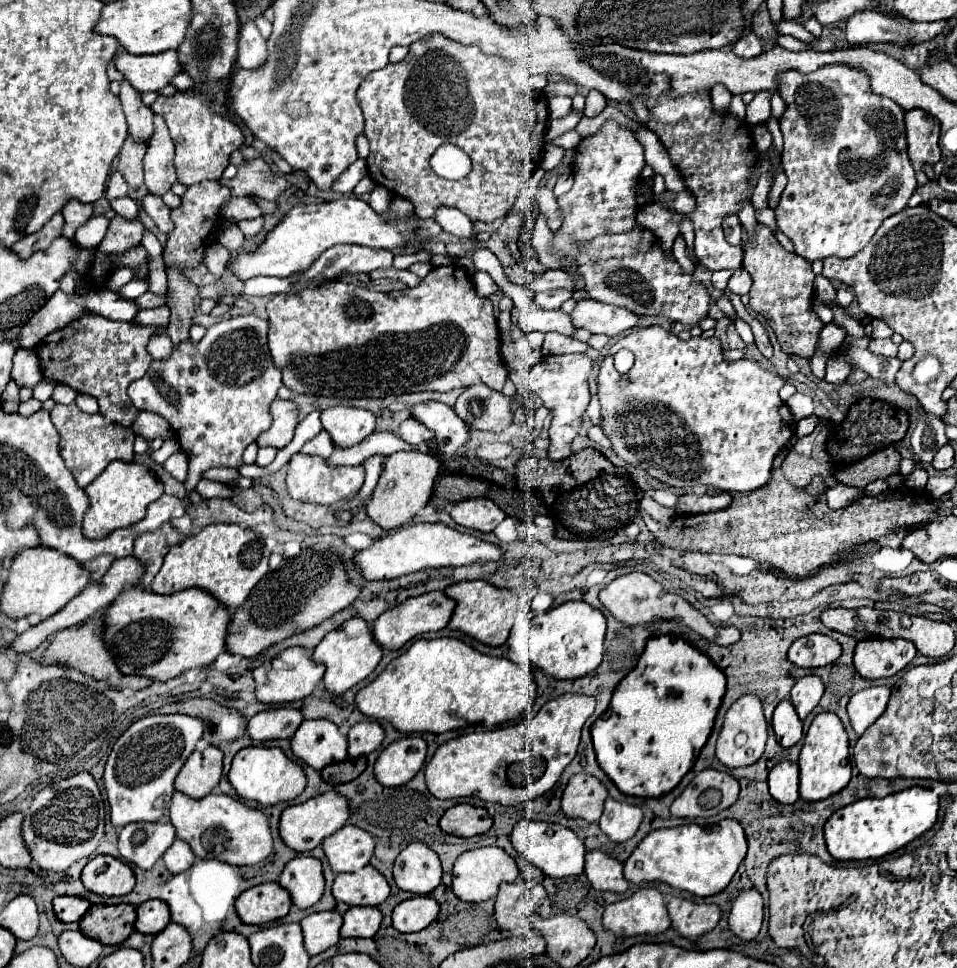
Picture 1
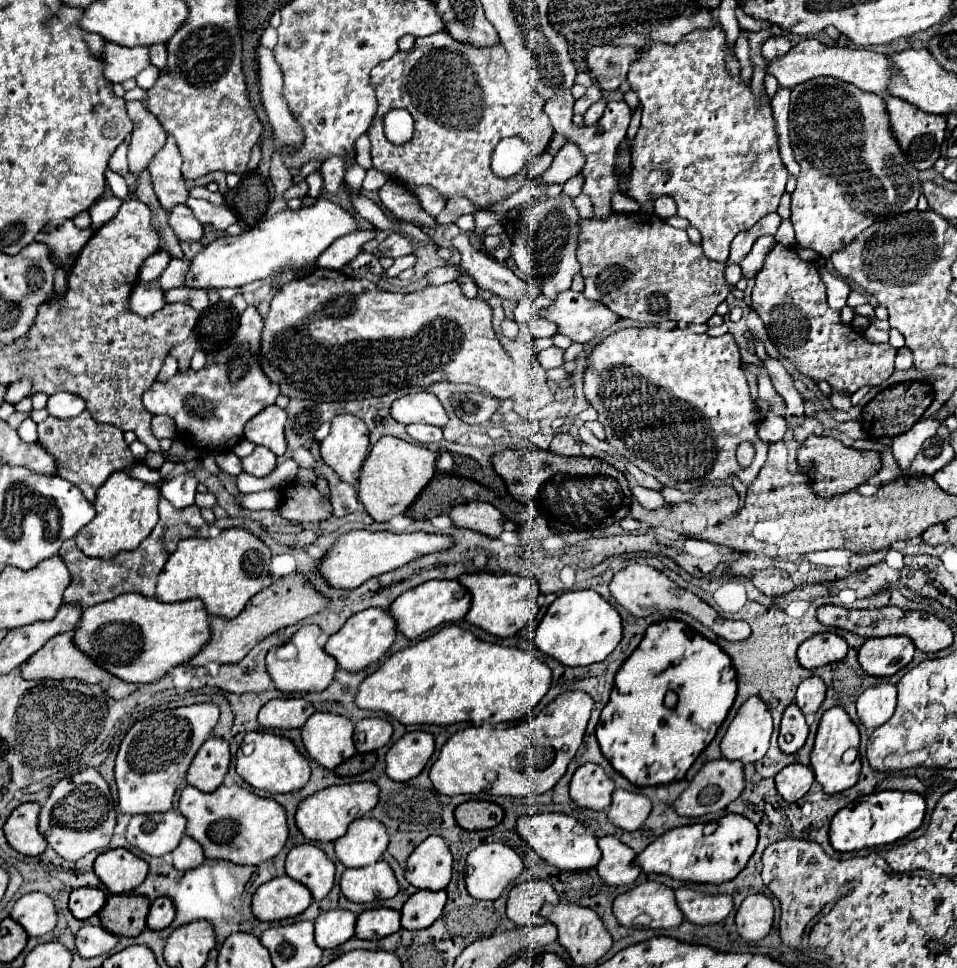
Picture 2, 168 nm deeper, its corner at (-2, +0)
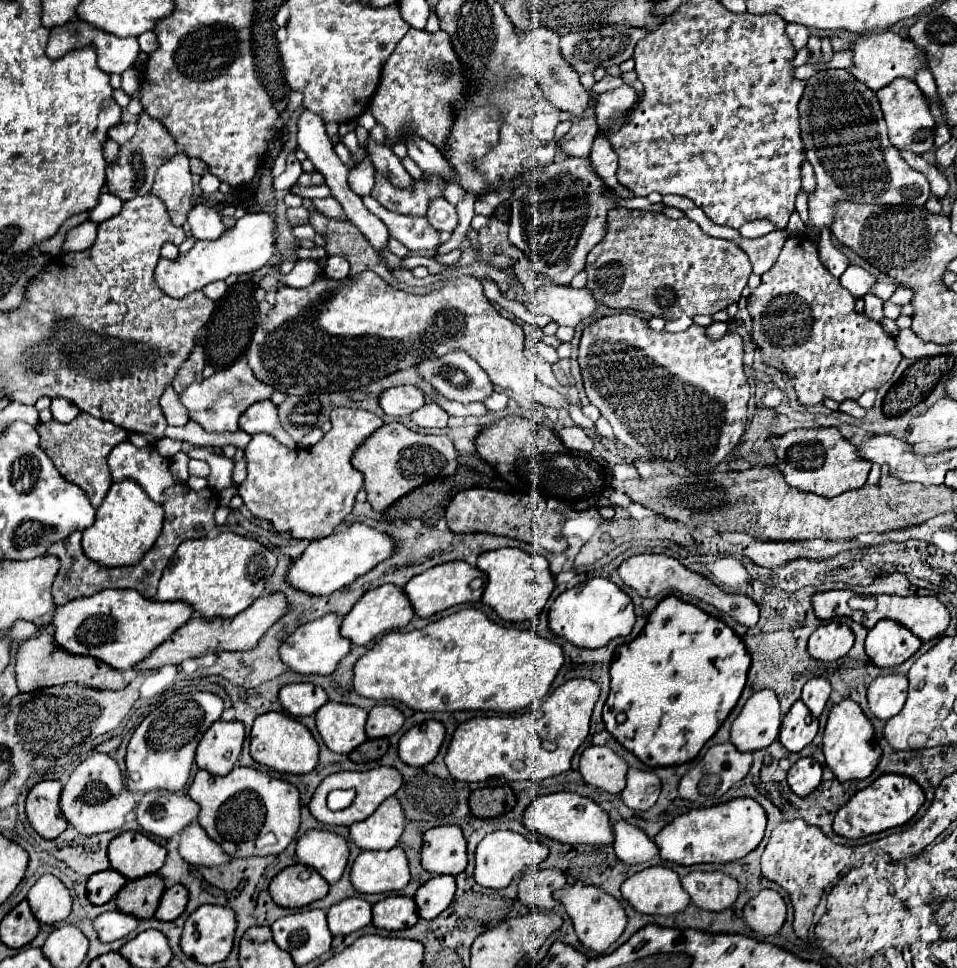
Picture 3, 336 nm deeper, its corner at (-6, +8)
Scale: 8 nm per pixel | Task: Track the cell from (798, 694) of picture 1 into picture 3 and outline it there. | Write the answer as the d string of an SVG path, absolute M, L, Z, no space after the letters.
M819 676L819 678L811 678L805 686L803 686L803 694L801 700L805 702L805 706L811 710L811 714L819 716L829 700L831 694L831 684L827 678Z

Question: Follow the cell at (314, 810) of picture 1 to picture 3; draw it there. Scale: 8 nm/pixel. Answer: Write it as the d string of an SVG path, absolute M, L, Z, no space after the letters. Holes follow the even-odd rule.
M377 766L377 768L371 768L371 770L365 770L365 772L337 772L337 774L331 774L327 776L315 790L311 802L309 802L309 810L311 814L323 822L323 824L331 824L331 826L351 826L353 822L359 822L359 820L365 820L367 816L371 816L383 800L387 800L389 796L393 796L403 784L403 778L401 778L401 772L397 768L391 768L391 766ZM335 788L355 788L357 790L357 798L351 806L343 808L343 810L337 810L337 812L331 812L327 808L327 794Z

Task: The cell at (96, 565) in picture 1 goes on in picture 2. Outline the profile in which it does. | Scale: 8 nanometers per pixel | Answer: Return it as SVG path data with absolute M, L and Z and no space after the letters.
M165 498L159 500L159 522L153 528L153 532L139 544L135 550L123 550L115 554L113 558L91 558L85 556L79 546L75 544L75 538L65 542L59 550L59 556L65 560L73 582L65 590L63 602L79 602L81 606L95 606L105 600L113 600L119 594L125 592L137 592L143 596L155 596L155 586L157 586L157 576L163 570L167 558L175 550L177 542L183 538L207 538L209 536L209 524L201 518L197 506L189 506L183 510L175 510Z

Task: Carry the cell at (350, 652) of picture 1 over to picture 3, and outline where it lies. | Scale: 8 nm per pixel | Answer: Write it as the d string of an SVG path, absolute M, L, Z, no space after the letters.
M385 584L381 588L373 588L367 590L351 608L351 612L343 618L341 622L341 634L345 638L349 638L353 644L357 646L365 646L369 640L373 640L375 636L393 630L393 628L403 628L409 624L409 620L415 616L415 610L407 598L407 594L403 592L403 588L393 586L393 584Z

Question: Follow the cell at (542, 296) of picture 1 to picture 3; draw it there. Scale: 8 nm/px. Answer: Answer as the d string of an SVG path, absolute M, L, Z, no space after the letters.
M569 156L569 158L565 158L563 162L553 162L553 164L549 164L539 176L531 178L529 182L525 182L523 186L519 186L519 188L513 192L513 196L511 196L511 220L509 220L509 242L515 244L519 250L523 250L523 252L529 256L531 262L541 264L541 266L535 266L537 272L545 274L553 284L569 284L569 282L573 280L573 276L579 274L579 272L585 268L585 258L587 258L587 254L593 250L593 246L595 246L597 242L601 242L601 238L603 238L603 234L605 234L605 230L607 230L607 212L615 208L615 202L613 202L613 200L615 200L615 196L611 194L611 188L609 188L609 186L599 178L599 174L595 172L595 168L593 168L593 164L591 164L591 158L575 158L575 156Z

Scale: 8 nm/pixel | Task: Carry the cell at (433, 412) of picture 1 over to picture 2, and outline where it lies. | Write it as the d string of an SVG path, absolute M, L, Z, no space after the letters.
M429 392L409 394L393 402L391 416L401 424L433 424L445 428L449 416L437 396Z

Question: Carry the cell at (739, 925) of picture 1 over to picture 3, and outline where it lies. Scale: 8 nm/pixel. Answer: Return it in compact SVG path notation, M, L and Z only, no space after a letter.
M761 890L743 910L745 922L759 934L777 934L785 922L787 906L779 892Z

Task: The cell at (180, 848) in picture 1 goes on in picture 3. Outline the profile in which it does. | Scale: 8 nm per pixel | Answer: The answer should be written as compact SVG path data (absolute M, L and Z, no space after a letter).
M193 820L181 832L179 854L185 862L193 866L221 866L231 860L231 856L221 852L221 846L205 834L205 830L197 820Z

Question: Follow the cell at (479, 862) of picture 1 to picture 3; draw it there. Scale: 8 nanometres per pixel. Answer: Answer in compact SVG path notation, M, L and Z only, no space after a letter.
M495 830L487 834L475 850L475 880L485 888L507 888L515 874L519 874L523 868L539 866L547 858L547 854L549 848L537 840L529 840L513 830Z

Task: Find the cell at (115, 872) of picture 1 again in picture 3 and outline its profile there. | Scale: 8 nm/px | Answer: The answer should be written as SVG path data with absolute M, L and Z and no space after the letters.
M123 832L109 844L111 868L127 880L159 872L167 850L141 832Z

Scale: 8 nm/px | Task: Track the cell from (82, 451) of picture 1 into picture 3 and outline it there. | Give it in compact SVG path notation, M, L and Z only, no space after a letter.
M81 412L69 424L61 424L55 420L51 420L47 424L41 422L41 424L37 424L37 432L41 438L41 448L51 458L51 462L55 464L59 474L65 480L77 484L81 490L85 490L91 506L99 508L111 486L109 468L107 468L105 458L109 456L109 450L113 450L113 446L127 440L127 432L111 422L93 418L91 414L85 414L85 412Z

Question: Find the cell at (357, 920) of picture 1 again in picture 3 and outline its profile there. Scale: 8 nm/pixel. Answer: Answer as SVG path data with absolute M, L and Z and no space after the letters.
M387 896L373 906L373 926L383 930L405 930L419 922L417 906L409 896Z

